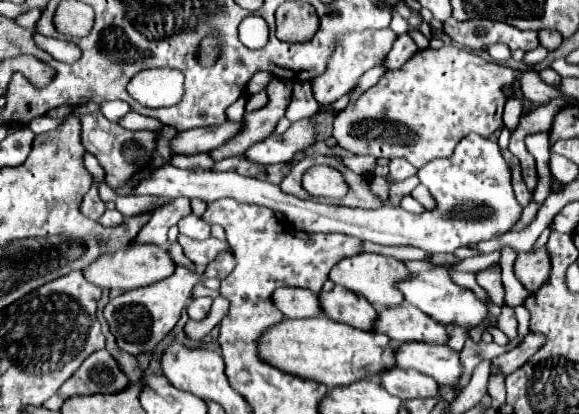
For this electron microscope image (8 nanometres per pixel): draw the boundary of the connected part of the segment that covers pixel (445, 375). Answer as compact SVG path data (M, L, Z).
M403 342L395 348L395 364L399 368L415 368L441 384L455 386L461 376L461 362L457 352L449 346L427 342Z

